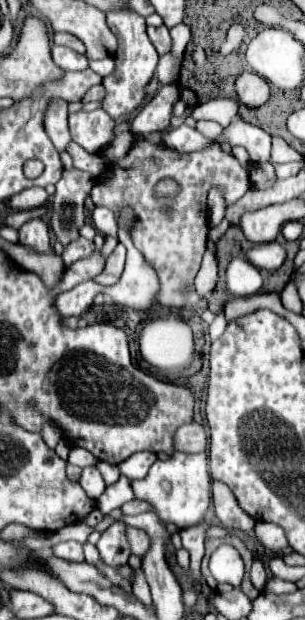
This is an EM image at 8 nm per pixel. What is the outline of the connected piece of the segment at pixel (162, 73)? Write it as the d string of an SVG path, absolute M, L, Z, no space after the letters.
M172 54L160 56L160 62L158 62L158 68L156 68L154 78L162 86L168 86L168 84L172 84L176 80L176 76L178 76L178 60Z

